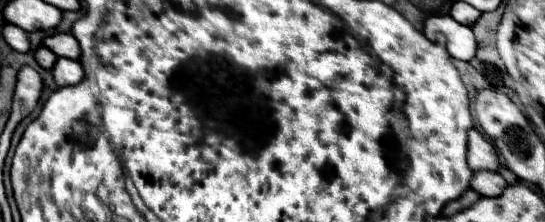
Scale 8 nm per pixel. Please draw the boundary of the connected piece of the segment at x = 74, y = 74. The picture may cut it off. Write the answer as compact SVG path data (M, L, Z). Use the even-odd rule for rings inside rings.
M60 57L54 63L54 67L52 67L52 75L54 75L56 85L62 87L62 85L76 85L76 83L80 83L80 79L84 77L84 71L82 71L82 65L78 61Z

